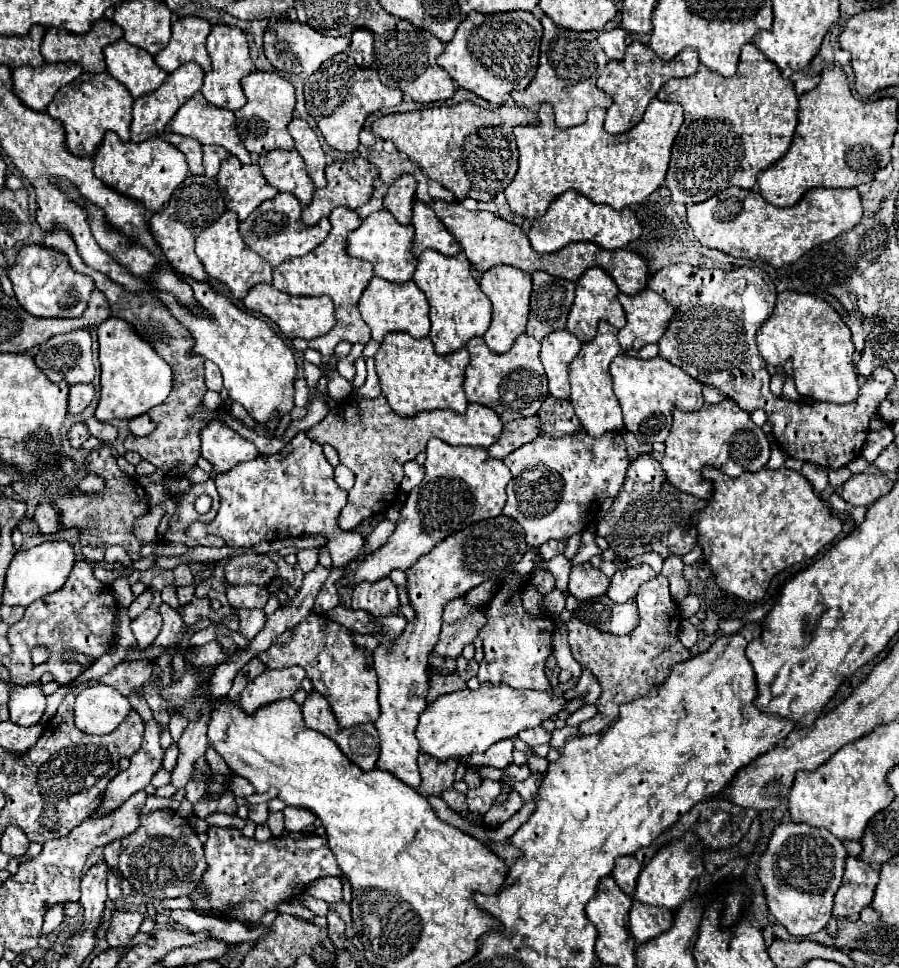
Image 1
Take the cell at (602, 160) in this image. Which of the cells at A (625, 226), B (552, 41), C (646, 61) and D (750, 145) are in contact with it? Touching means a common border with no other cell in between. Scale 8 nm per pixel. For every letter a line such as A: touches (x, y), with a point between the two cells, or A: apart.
A: touches (585, 197)
B: touches (572, 125)
C: touches (628, 129)
D: touches (677, 132)

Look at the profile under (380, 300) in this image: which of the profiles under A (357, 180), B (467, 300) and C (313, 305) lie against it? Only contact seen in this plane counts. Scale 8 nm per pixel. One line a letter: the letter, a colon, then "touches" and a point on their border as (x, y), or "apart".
A: apart
B: touches (427, 303)
C: apart

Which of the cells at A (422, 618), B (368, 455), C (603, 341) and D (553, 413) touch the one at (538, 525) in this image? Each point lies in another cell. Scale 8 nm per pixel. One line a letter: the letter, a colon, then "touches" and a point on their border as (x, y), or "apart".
A: touches (520, 526)
B: apart
C: touches (600, 435)
D: touches (561, 436)

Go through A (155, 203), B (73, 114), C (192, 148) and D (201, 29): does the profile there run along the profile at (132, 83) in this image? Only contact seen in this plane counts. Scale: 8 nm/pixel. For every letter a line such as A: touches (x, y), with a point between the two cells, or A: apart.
A: apart
B: touches (120, 83)
C: apart
D: touches (159, 66)

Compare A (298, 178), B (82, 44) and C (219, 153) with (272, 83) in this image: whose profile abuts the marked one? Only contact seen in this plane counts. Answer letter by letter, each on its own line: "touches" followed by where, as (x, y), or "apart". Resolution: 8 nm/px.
A: touches (274, 149)
B: apart
C: apart

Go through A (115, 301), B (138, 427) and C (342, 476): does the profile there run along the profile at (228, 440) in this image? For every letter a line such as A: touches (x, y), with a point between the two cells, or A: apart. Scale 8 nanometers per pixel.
A: touches (200, 439)
B: apart
C: apart

